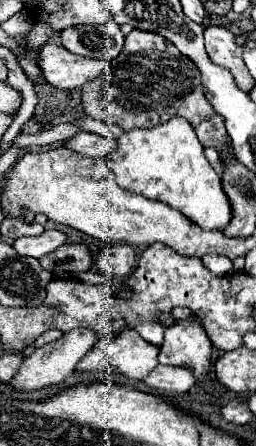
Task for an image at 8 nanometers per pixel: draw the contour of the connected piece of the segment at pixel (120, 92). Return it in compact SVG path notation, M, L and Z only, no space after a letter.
M133 30L125 38L123 52L109 62L107 74L85 84L81 96L83 110L89 118L121 126L125 132L133 128L153 128L173 116L183 116L197 130L203 146L213 146L225 158L231 154L225 120L207 102L199 68L161 34Z

